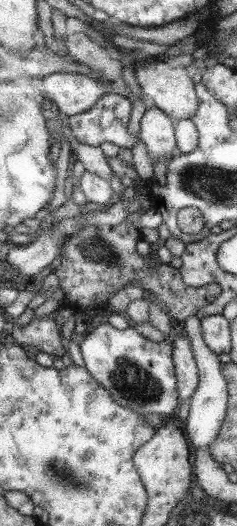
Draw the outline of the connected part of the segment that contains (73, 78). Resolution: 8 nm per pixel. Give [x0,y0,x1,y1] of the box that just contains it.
[41,72,103,116]

